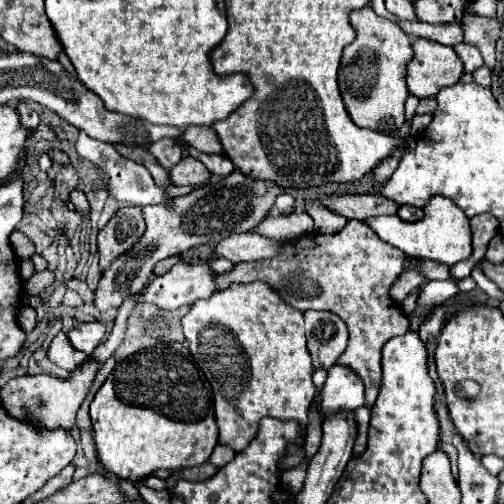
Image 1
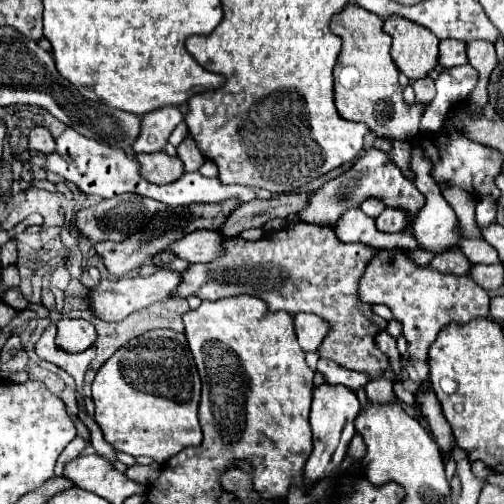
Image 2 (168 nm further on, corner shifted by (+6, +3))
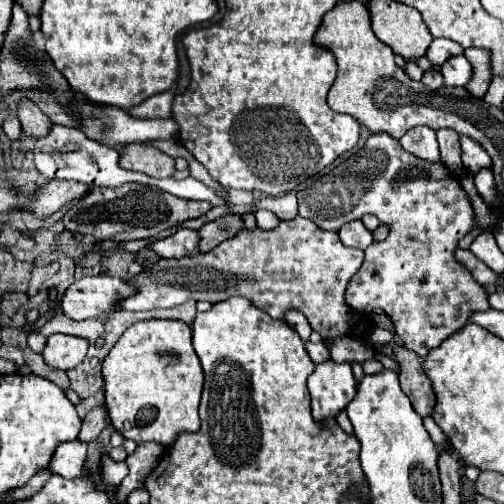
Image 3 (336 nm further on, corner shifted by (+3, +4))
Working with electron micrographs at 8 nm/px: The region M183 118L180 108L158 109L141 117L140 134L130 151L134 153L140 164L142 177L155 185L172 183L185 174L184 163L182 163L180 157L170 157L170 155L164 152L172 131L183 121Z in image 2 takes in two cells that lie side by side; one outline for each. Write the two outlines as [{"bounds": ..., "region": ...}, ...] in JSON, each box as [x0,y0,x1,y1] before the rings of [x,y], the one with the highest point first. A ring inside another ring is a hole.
[{"bounds":[130,108,183,155],"region":[[[165,108],[154,110],[141,117],[141,130],[138,139],[130,151],[134,155],[163,151],[169,143],[169,138],[176,126],[183,121],[180,108]]]},{"bounds":[135,150,185,185],"region":[[[164,150],[135,156],[140,164],[142,177],[155,185],[172,183],[185,174],[180,157],[170,157]]]}]

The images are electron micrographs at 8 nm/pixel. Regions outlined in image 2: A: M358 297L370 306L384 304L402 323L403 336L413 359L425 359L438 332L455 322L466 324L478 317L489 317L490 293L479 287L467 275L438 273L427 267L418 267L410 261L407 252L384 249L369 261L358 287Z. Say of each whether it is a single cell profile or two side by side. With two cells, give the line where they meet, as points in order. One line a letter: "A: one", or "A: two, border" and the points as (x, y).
A: one

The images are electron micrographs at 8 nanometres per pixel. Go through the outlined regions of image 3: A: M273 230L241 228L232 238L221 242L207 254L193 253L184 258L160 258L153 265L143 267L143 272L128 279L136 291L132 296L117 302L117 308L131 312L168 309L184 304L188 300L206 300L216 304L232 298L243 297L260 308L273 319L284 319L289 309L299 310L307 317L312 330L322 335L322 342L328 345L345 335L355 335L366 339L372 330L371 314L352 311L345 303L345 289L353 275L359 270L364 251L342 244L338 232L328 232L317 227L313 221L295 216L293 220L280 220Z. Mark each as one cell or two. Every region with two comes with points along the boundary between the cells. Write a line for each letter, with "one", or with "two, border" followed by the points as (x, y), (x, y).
A: one

